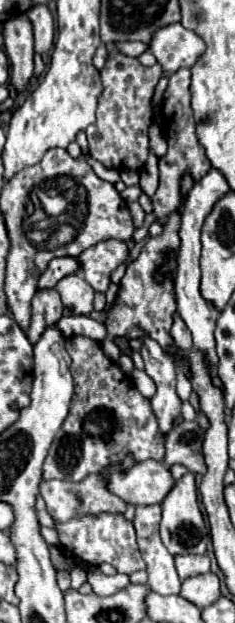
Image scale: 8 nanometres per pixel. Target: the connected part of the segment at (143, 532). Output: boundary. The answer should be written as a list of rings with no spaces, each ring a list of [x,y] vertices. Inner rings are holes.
[[[147,505],[147,507],[135,507],[135,531],[137,531],[137,543],[139,551],[147,563],[147,585],[151,591],[159,595],[177,595],[181,589],[181,579],[177,577],[173,555],[165,549],[161,543],[161,537],[157,533],[161,521],[161,505]]]

